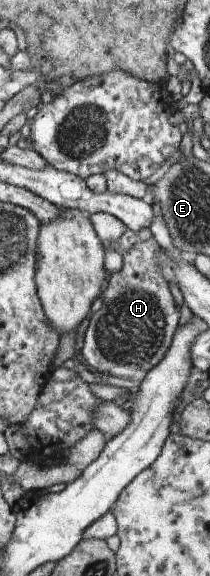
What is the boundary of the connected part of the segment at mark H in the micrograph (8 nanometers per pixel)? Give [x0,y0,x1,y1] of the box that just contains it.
[81,237,180,381]

